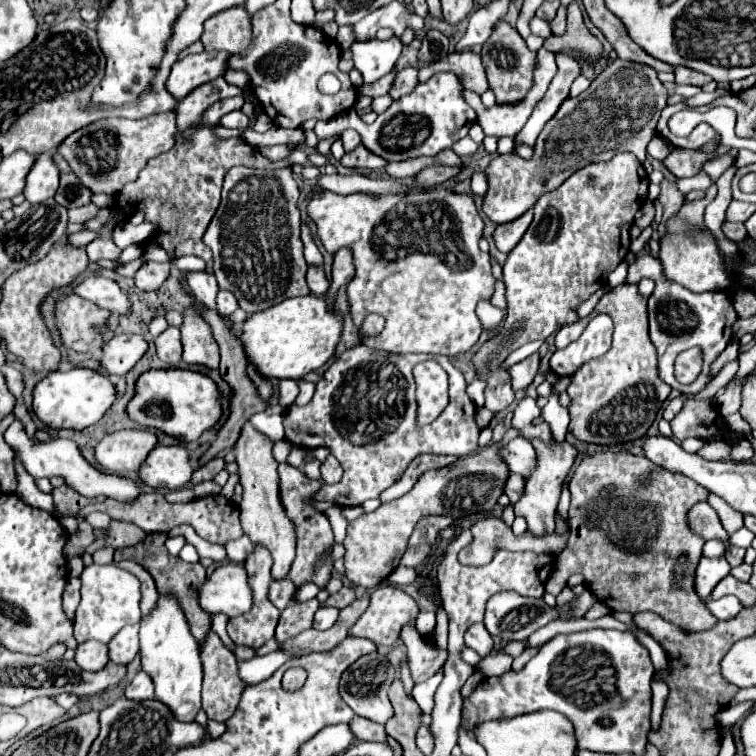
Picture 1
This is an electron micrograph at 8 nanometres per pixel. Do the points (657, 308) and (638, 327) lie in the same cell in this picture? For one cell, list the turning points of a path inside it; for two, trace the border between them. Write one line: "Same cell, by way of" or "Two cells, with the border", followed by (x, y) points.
Two cells, with the border (647, 297), (649, 336), (651, 338), (652, 344), (654, 344), (657, 350), (659, 379), (668, 384), (668, 386), (671, 386), (671, 389)

